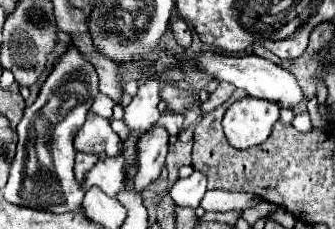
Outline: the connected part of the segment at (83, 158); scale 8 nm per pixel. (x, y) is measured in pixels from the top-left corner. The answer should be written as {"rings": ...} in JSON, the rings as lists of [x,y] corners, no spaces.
{"rings":[[[76,153],[74,177],[76,177],[78,181],[82,181],[84,175],[86,175],[86,171],[90,171],[90,169],[96,165],[96,161],[98,161],[96,155],[90,155],[90,153]]]}

